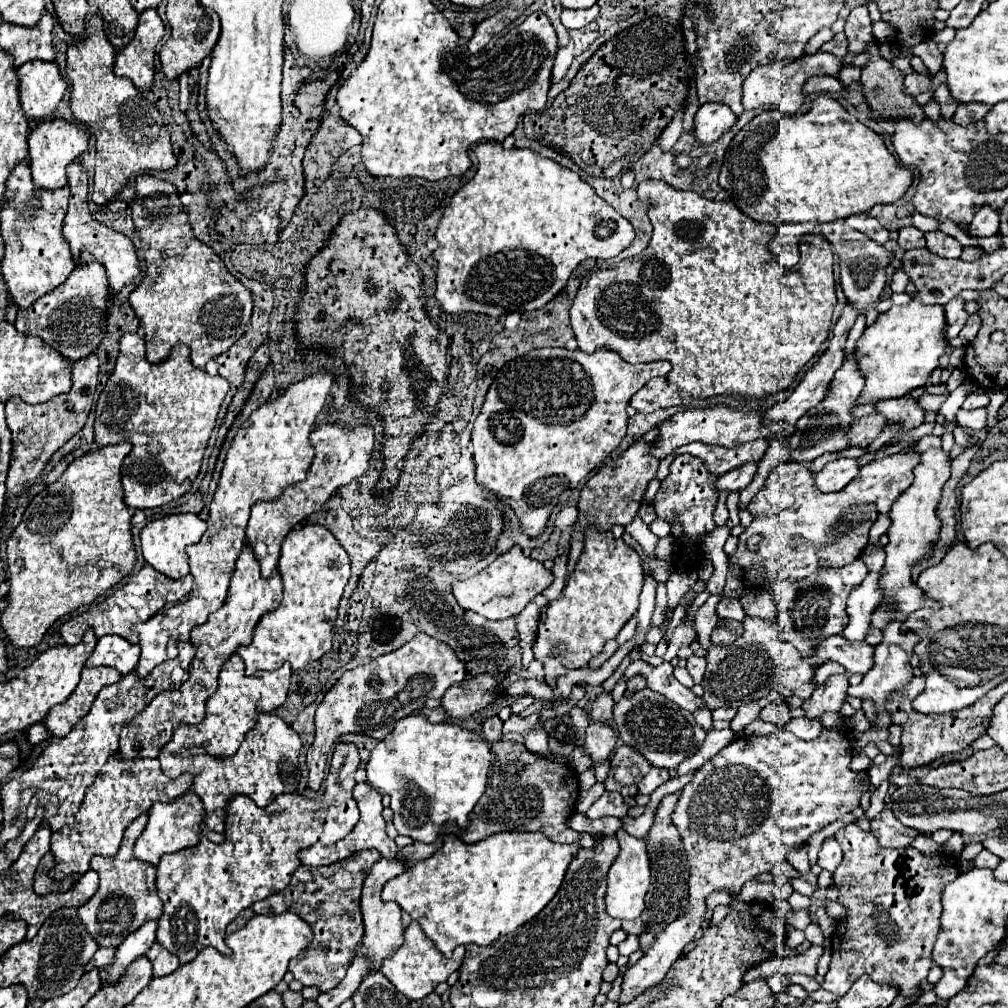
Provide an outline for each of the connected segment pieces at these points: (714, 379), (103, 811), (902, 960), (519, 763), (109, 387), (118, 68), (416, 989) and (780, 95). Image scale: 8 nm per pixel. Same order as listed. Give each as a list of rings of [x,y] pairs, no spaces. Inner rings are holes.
[[[661,180],[641,182],[639,190],[637,190],[637,196],[649,210],[649,220],[653,224],[653,238],[651,238],[647,250],[641,252],[639,256],[635,256],[631,260],[623,260],[619,264],[611,264],[607,268],[605,268],[605,264],[601,264],[597,268],[589,270],[585,274],[585,278],[581,280],[581,286],[577,290],[573,306],[571,306],[571,326],[573,326],[575,338],[579,340],[579,350],[595,352],[597,348],[607,348],[607,350],[613,350],[613,352],[621,354],[621,358],[629,364],[647,363],[653,362],[653,360],[669,360],[673,364],[673,370],[667,376],[655,378],[653,382],[647,382],[631,398],[631,406],[641,414],[649,414],[649,412],[655,412],[659,408],[669,408],[669,406],[687,406],[691,400],[697,400],[697,398],[711,398],[711,396],[725,394],[725,396],[735,396],[737,400],[743,398],[747,402],[749,398],[765,398],[767,394],[775,394],[775,392],[785,390],[795,380],[797,372],[819,352],[821,344],[829,336],[829,324],[831,324],[833,308],[837,304],[831,244],[823,236],[817,236],[817,234],[803,236],[801,244],[799,244],[801,260],[787,274],[779,266],[779,262],[775,260],[775,256],[769,248],[769,242],[775,238],[775,226],[751,220],[741,210],[737,210],[733,202],[707,200],[707,198],[695,194],[695,192],[675,190],[667,182],[661,182]]]
[[[119,754],[111,756],[105,768],[101,768],[101,776],[93,782],[89,792],[83,798],[83,804],[77,812],[77,822],[73,828],[65,826],[61,832],[51,836],[51,852],[55,854],[55,868],[49,872],[53,880],[63,880],[65,876],[73,876],[77,882],[87,870],[93,856],[113,858],[119,852],[121,838],[125,828],[141,814],[145,814],[155,802],[173,802],[181,798],[193,784],[193,776],[181,774],[171,780],[161,772],[159,760],[137,758],[137,760],[121,760]]]
[[[857,824],[843,826],[835,838],[843,848],[843,860],[833,872],[833,884],[839,888],[837,900],[845,906],[847,914],[833,934],[833,960],[821,988],[835,996],[843,996],[859,976],[867,974],[877,982],[897,984],[903,996],[915,994],[931,968],[931,950],[939,932],[941,892],[945,884],[953,882],[961,874],[957,858],[945,852],[925,856],[915,848],[885,848],[877,844],[873,832],[861,830]]]
[[[491,716],[483,724],[483,734],[495,754],[491,766],[487,790],[469,814],[469,824],[463,830],[461,840],[475,844],[497,832],[541,832],[551,842],[577,844],[581,848],[593,848],[593,838],[589,834],[573,832],[567,826],[567,818],[575,812],[575,802],[579,796],[579,784],[575,772],[567,764],[551,762],[539,754],[529,752],[517,742],[501,742],[501,720]]]
[[[125,334],[121,338],[115,372],[109,376],[95,408],[95,442],[99,446],[117,444],[123,440],[129,440],[133,444],[131,454],[123,460],[121,466],[125,504],[133,510],[163,506],[175,498],[181,498],[191,488],[199,474],[211,428],[215,428],[217,412],[223,404],[225,394],[229,392],[229,382],[223,376],[209,376],[205,370],[195,368],[189,362],[187,346],[179,344],[179,348],[173,348],[169,358],[161,364],[147,362],[145,353],[145,340],[139,334]]]
[[[149,8],[139,14],[139,26],[135,38],[115,56],[115,74],[129,76],[139,90],[147,90],[153,84],[153,56],[155,46],[163,38],[165,26],[157,10]]]
[[[411,922],[409,928],[405,928],[405,944],[389,958],[383,962],[381,974],[409,1000],[421,1000],[423,996],[429,996],[437,984],[445,982],[449,978],[451,972],[459,970],[466,954],[465,946],[455,948],[451,960],[447,960],[445,956],[441,956],[441,952],[437,952],[437,948],[433,946],[433,942],[423,934],[421,926],[417,922]]]
[[[829,52],[809,54],[791,64],[771,62],[767,66],[759,66],[747,76],[747,80],[743,84],[743,108],[755,110],[759,106],[775,106],[777,110],[781,110],[785,114],[797,114],[801,110],[801,106],[805,104],[803,84],[813,76],[835,76],[837,78],[841,68],[843,68],[843,60]]]

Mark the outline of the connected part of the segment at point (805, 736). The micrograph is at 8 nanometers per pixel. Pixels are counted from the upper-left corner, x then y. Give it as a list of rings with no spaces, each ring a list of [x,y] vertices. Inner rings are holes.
[[[801,716],[801,718],[793,718],[791,722],[787,722],[785,730],[793,732],[801,740],[815,740],[817,736],[821,736],[823,726],[819,720],[809,720],[809,718]]]

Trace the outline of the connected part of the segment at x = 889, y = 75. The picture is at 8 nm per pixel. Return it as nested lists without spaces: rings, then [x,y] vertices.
[[[879,42],[871,44],[867,48],[867,54],[871,54],[873,60],[863,66],[861,80],[859,82],[863,86],[863,96],[867,100],[867,106],[873,112],[873,118],[883,118],[883,120],[891,120],[891,122],[897,122],[897,120],[913,120],[915,124],[921,124],[921,120],[925,118],[925,112],[923,112],[923,106],[917,104],[915,96],[903,92],[905,74],[901,74],[901,70],[893,68],[891,62],[885,62],[881,58],[881,54],[879,54]]]

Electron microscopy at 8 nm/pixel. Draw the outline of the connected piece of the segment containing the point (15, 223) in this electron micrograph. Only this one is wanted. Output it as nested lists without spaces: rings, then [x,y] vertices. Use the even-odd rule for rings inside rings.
[[[21,162],[19,168],[13,170],[13,176],[9,176],[9,184],[5,190],[5,204],[1,208],[1,236],[5,240],[5,256],[1,262],[1,272],[7,282],[7,292],[11,294],[13,302],[19,308],[29,308],[35,300],[61,286],[69,278],[71,270],[75,268],[69,252],[69,244],[63,236],[63,218],[67,212],[67,200],[69,200],[69,186],[53,192],[45,192],[37,188],[31,180],[29,162]]]

